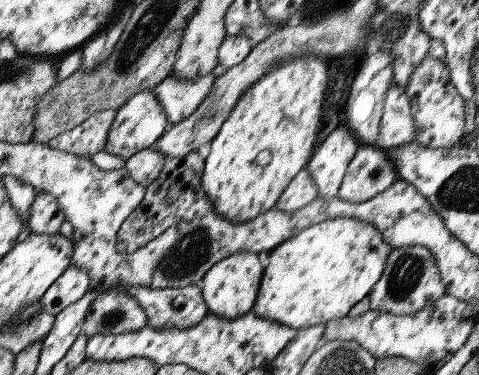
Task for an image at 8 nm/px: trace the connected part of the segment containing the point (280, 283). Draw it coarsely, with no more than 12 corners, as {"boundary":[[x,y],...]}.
{"boundary":[[339,217],[270,252],[252,312],[296,331],[346,317],[391,250]]}

